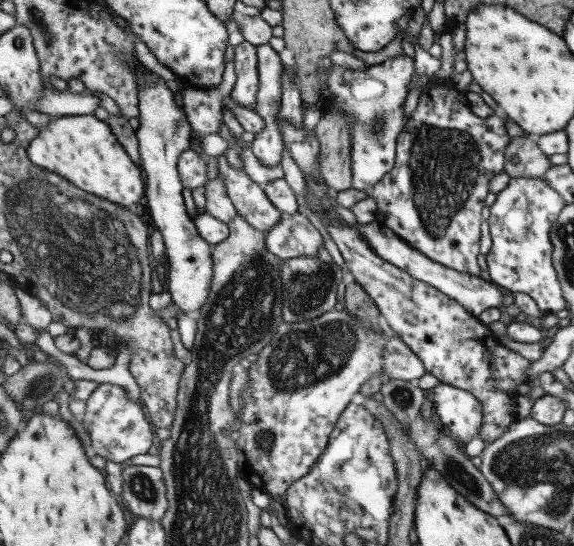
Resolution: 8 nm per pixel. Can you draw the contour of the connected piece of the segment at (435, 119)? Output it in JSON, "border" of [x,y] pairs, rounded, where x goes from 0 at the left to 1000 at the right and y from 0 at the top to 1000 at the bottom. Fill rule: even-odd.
{"border":[[[749,152],[737,163],[707,236],[700,240],[692,299],[666,326],[662,337],[652,342],[645,361],[655,370],[655,390],[669,405],[667,412],[683,419],[721,456],[728,456],[730,463],[801,500],[847,505],[833,485],[843,363],[855,352],[861,322],[882,315],[882,271],[892,260],[892,251],[878,229],[878,218],[861,209],[847,218],[833,214],[812,189],[791,185],[787,163],[784,181],[763,174],[760,163],[767,159],[770,152],[756,152],[756,159]]]}

